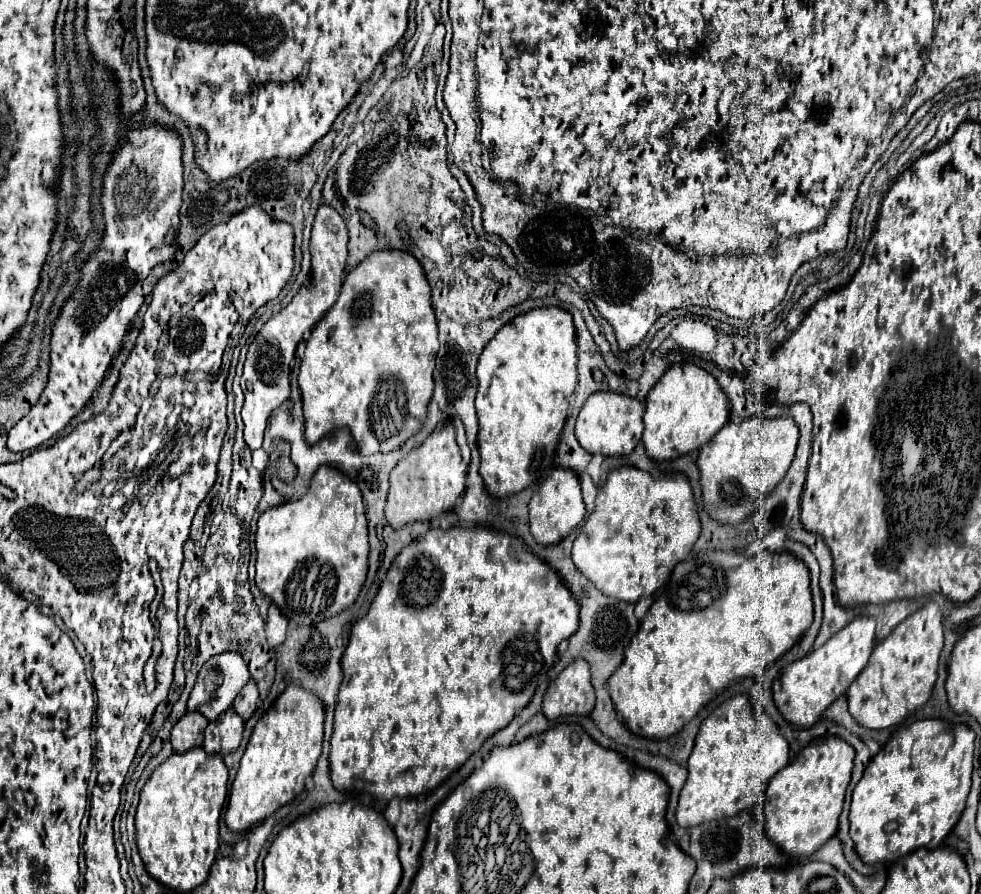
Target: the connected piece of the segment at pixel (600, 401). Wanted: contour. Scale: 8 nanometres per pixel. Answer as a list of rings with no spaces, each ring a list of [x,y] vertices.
[[[595,392],[589,396],[577,416],[575,434],[579,444],[589,454],[625,456],[635,450],[643,434],[643,404],[629,396],[617,396],[615,392]]]

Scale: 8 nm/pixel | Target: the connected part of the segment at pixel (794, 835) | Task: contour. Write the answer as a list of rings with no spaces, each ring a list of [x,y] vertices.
[[[819,738],[801,750],[801,754],[785,766],[767,788],[765,830],[773,844],[787,856],[811,856],[839,826],[845,790],[851,780],[855,750],[841,738]]]

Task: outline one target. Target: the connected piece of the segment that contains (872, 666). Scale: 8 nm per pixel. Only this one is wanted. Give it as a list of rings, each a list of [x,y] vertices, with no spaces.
[[[929,602],[921,610],[905,618],[881,644],[875,646],[867,668],[849,686],[849,712],[857,720],[857,724],[871,730],[883,730],[899,724],[909,712],[921,708],[931,698],[931,690],[937,680],[941,650],[941,610],[935,602]]]

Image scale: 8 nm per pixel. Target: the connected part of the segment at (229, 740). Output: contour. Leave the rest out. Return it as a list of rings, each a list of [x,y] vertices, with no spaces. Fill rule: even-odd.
[[[233,708],[223,712],[215,722],[209,722],[205,730],[203,748],[207,754],[229,754],[235,752],[243,738],[243,720]]]

